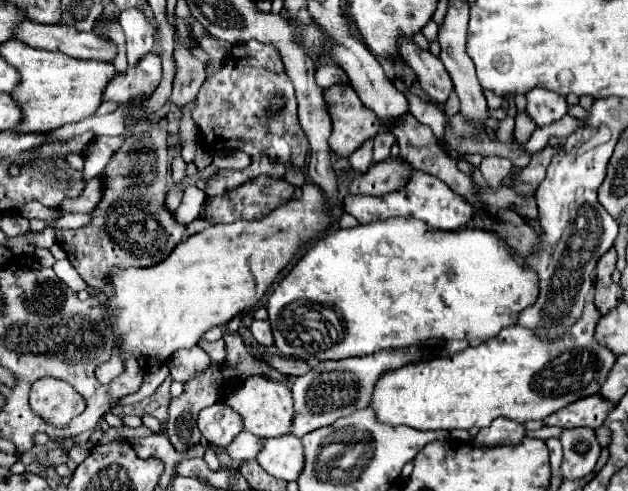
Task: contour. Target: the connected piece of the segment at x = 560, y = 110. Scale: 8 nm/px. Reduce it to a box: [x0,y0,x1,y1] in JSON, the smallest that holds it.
[527,90,567,128]

